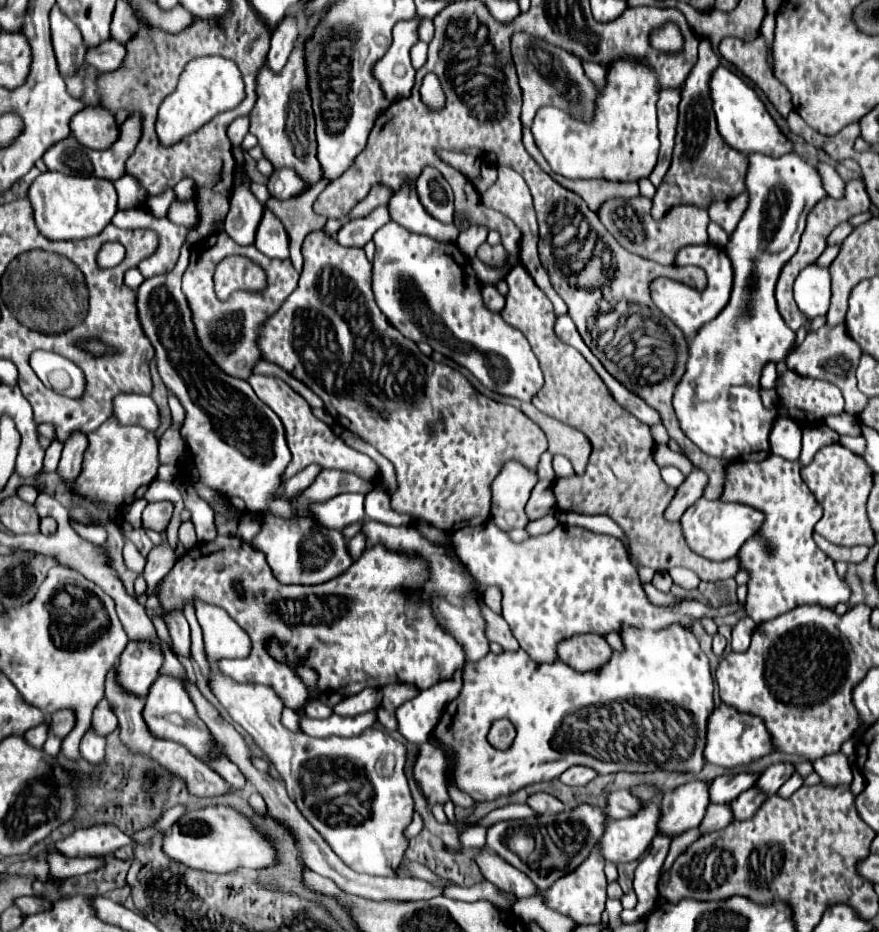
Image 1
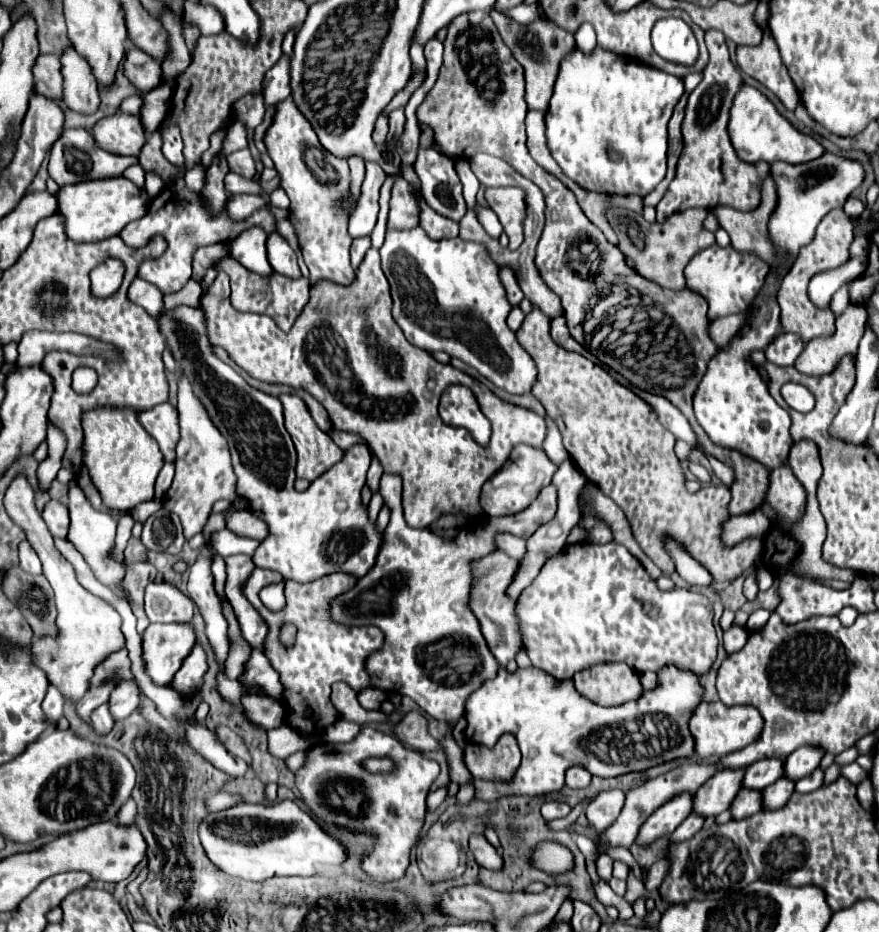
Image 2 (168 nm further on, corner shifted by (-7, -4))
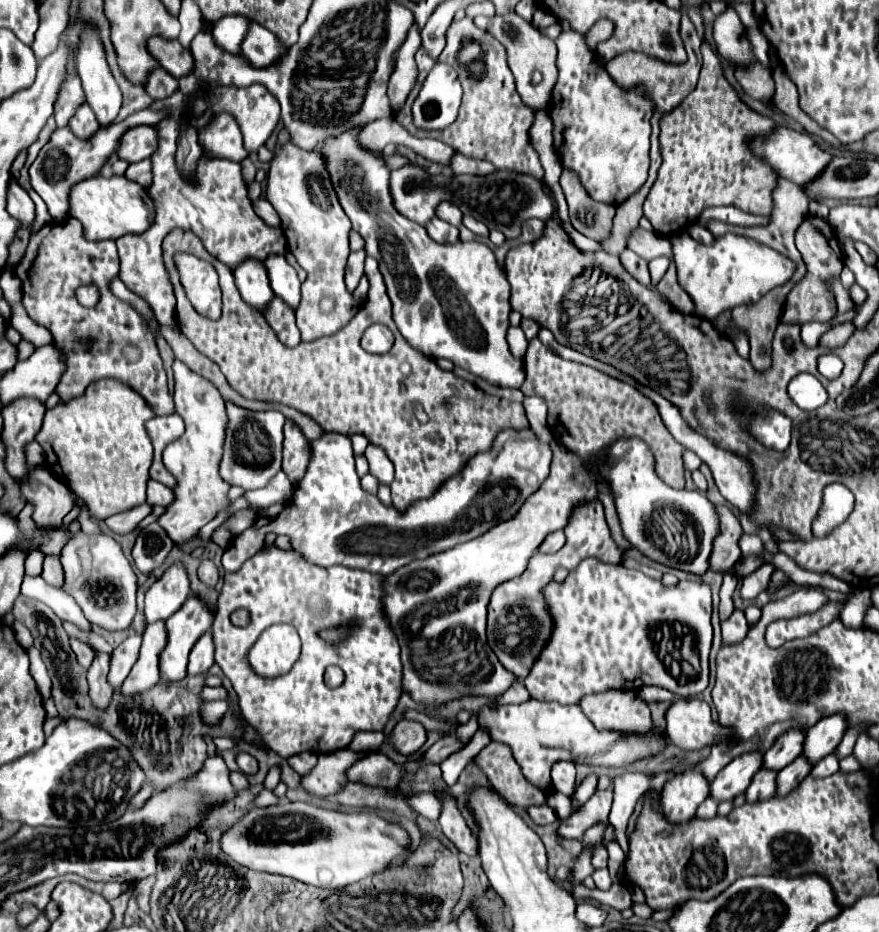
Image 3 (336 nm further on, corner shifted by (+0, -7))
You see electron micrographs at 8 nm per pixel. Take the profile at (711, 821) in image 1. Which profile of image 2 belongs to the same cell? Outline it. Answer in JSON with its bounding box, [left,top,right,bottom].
[730,789,760,819]

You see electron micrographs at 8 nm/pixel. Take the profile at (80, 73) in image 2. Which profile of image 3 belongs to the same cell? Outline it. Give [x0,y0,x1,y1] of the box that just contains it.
[69,104,99,140]

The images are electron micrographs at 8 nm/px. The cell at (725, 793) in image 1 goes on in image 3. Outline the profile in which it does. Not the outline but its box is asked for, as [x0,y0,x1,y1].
[763,730,807,770]

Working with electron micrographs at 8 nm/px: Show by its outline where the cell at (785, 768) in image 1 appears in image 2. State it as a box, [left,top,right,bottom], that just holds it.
[784,747,824,781]

